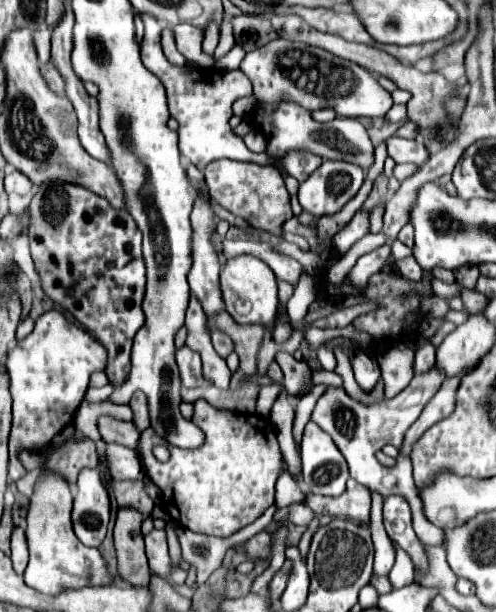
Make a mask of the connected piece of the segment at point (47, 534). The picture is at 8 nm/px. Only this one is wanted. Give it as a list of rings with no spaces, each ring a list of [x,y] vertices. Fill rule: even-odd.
[[[41,470],[27,512],[29,566],[25,570],[25,582],[43,594],[59,594],[63,588],[105,586],[111,582],[99,550],[83,546],[77,540],[71,520],[72,507],[71,486],[59,474],[45,474]]]

